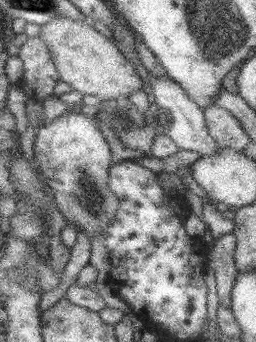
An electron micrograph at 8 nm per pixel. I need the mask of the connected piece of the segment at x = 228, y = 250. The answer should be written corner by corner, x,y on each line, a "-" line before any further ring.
234,233
224,234
209,252
209,266
215,270
217,294
222,306
233,310
232,290
240,270
236,263
238,240

